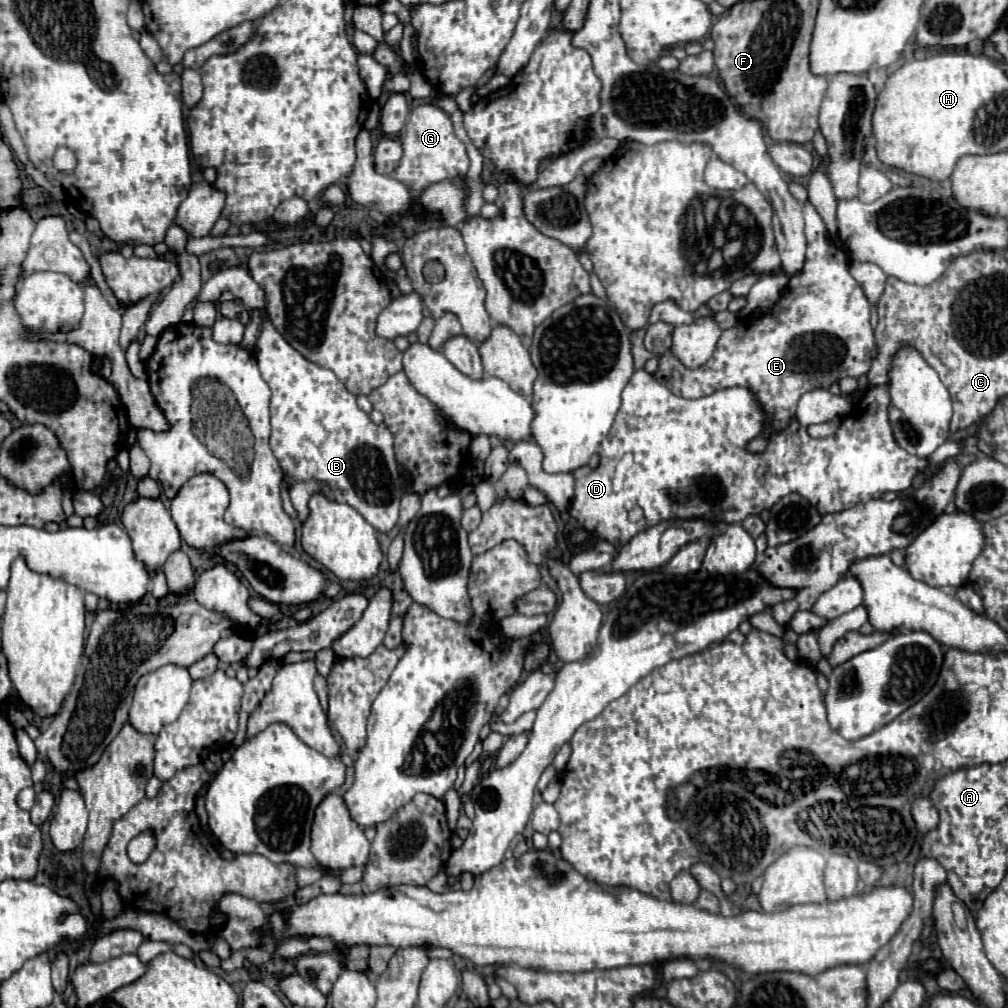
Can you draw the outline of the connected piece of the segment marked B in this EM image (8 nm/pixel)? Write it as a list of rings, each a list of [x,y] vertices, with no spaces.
[[[227,267],[221,269],[217,273],[213,273],[213,277],[203,285],[203,289],[199,291],[199,295],[187,305],[181,323],[193,323],[193,309],[197,303],[207,303],[207,301],[217,301],[219,295],[223,291],[231,291],[237,299],[241,299],[241,303],[245,307],[259,307],[263,311],[263,325],[261,325],[261,335],[257,339],[255,345],[255,359],[259,363],[259,371],[261,377],[269,383],[271,387],[271,449],[275,453],[275,457],[279,459],[279,465],[285,473],[285,483],[289,485],[289,495],[291,495],[291,503],[297,511],[297,519],[299,523],[305,523],[305,519],[309,517],[309,499],[315,493],[323,493],[327,499],[337,501],[337,503],[347,503],[351,505],[355,511],[359,511],[367,523],[371,523],[375,527],[375,531],[379,533],[389,533],[399,519],[399,503],[401,503],[401,495],[403,495],[403,479],[399,475],[399,467],[395,461],[395,453],[393,453],[393,435],[387,429],[385,423],[373,423],[371,417],[359,409],[355,395],[351,395],[345,385],[335,377],[333,371],[305,359],[299,351],[295,351],[285,339],[283,335],[273,327],[273,323],[269,323],[269,317],[265,315],[265,295],[261,291],[261,287],[251,279],[249,271],[243,267]]]

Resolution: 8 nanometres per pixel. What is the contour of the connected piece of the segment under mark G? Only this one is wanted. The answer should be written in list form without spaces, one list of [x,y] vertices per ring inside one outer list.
[[[431,103],[411,109],[409,119],[401,133],[401,141],[403,141],[403,157],[397,169],[391,173],[391,177],[405,183],[405,187],[409,187],[415,195],[419,195],[421,191],[439,181],[457,177],[465,179],[469,169],[469,155],[463,141],[459,141],[457,135],[453,133],[453,123],[443,109]]]

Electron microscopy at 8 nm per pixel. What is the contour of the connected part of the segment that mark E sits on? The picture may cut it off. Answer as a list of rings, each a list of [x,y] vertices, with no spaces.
[[[809,201],[803,207],[803,215],[805,215],[805,235],[807,235],[807,261],[805,261],[803,271],[789,281],[783,297],[775,303],[773,311],[765,315],[745,317],[733,329],[723,331],[717,343],[717,351],[713,353],[709,363],[705,363],[705,367],[687,369],[667,351],[665,355],[659,357],[659,369],[655,373],[655,379],[659,383],[665,383],[665,387],[669,387],[675,395],[679,393],[685,399],[711,395],[725,387],[749,387],[751,391],[755,391],[755,395],[761,399],[761,403],[775,417],[777,423],[769,423],[769,429],[765,431],[765,435],[749,443],[749,451],[753,453],[761,453],[765,449],[767,435],[771,429],[785,427],[789,417],[795,415],[797,403],[803,393],[817,387],[829,389],[831,383],[837,383],[843,377],[857,379],[865,375],[871,367],[871,349],[875,345],[873,329],[869,323],[871,305],[865,299],[859,283],[849,273],[847,253],[829,239],[829,233],[821,215],[815,211],[815,207]]]

